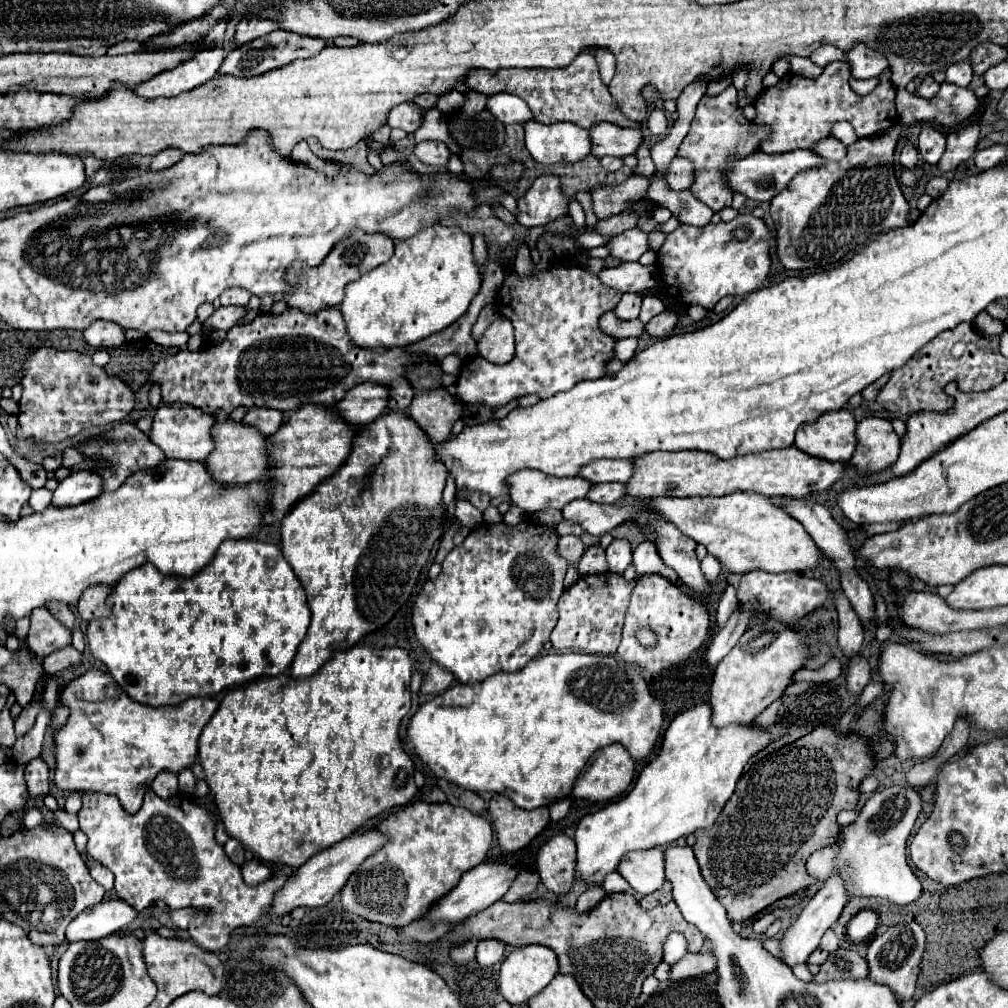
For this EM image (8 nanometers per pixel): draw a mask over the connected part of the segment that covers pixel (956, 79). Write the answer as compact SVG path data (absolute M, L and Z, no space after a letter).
M969 58L963 60L963 62L951 64L951 66L947 68L947 82L949 84L969 86L971 76L973 76L973 68L971 68L971 60L969 60Z

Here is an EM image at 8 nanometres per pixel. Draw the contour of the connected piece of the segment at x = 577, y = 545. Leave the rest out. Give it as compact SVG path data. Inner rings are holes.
M561 536L559 538L559 554L569 562L569 564L577 564L581 554L583 554L585 546L581 536Z

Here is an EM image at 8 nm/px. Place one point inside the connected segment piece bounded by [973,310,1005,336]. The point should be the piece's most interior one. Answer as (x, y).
(986, 324)

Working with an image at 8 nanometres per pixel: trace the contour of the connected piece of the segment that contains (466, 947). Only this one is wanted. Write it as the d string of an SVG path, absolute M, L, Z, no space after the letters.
M469 938L469 942L465 944L457 944L455 948L451 948L451 958L457 964L467 964L469 960L475 958L475 948L477 948L477 940Z

